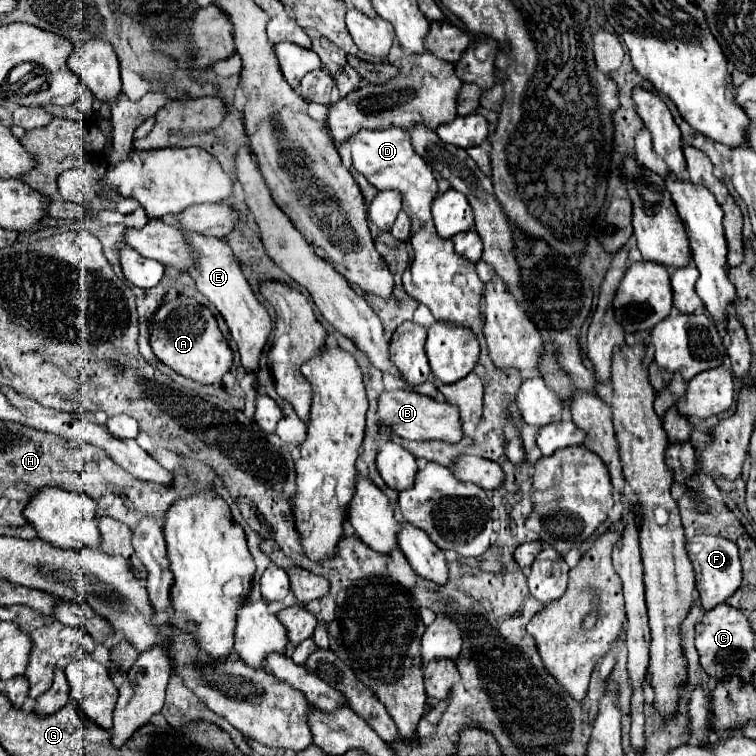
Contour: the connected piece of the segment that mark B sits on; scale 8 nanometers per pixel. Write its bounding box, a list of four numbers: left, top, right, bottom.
[378,391,464,443]

